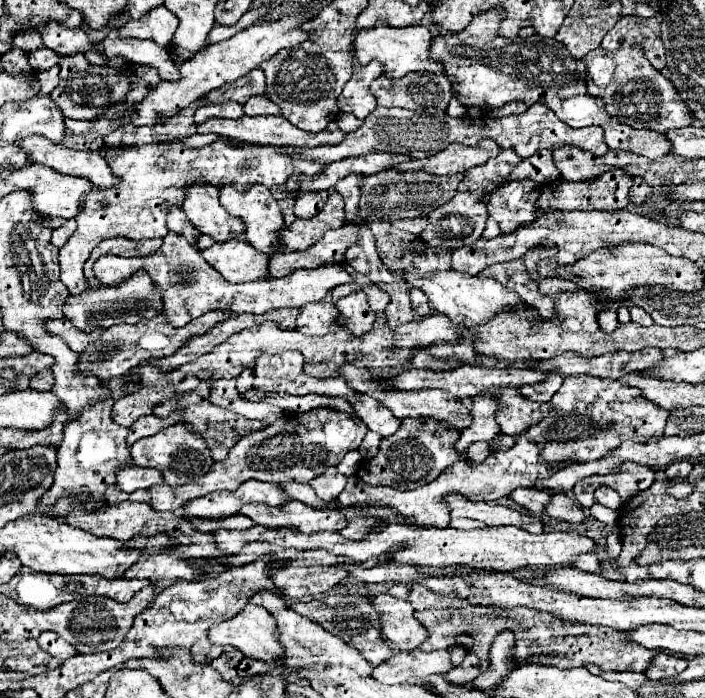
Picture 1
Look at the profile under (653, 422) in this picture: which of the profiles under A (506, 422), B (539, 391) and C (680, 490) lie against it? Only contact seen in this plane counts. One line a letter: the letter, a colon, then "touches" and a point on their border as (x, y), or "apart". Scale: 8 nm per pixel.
A: touches (541, 420)
B: touches (557, 390)
C: apart

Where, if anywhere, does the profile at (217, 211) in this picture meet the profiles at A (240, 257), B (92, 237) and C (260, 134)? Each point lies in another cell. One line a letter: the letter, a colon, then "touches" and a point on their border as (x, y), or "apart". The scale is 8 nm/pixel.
A: touches (225, 242)
B: touches (193, 184)
C: apart

